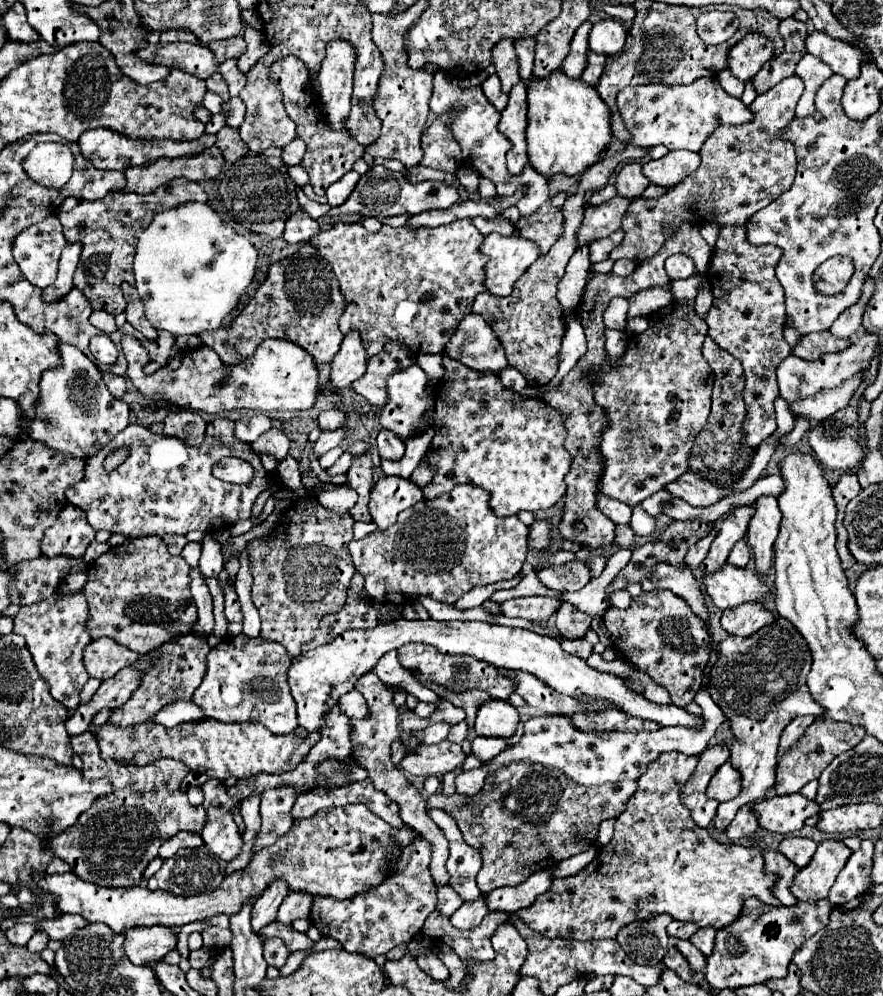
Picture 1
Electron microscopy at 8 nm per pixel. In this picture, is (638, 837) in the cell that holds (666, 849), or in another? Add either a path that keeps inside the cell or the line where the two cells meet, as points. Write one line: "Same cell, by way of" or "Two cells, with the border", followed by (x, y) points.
Same cell, by way of (652, 842)

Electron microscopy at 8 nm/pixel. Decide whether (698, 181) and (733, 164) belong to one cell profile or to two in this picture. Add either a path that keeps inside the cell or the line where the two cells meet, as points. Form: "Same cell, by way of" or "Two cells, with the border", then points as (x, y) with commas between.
Same cell, by way of (715, 164)

